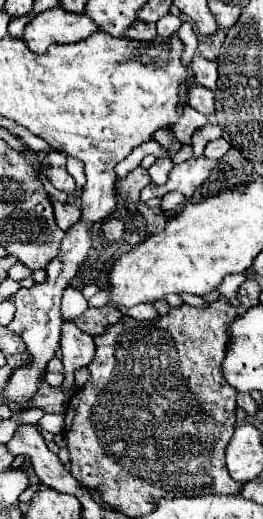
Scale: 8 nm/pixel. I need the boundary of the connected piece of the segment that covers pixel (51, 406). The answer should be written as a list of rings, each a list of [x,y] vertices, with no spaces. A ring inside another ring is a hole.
[[[43,376],[39,392],[37,392],[37,396],[35,396],[31,406],[45,408],[47,413],[65,414],[67,404],[67,399],[63,396],[61,388],[49,388]]]

